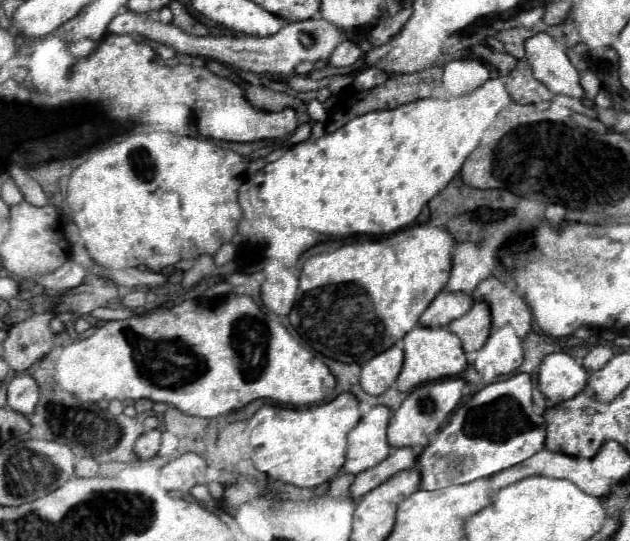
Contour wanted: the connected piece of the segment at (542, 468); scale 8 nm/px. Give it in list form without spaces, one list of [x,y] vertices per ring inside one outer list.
[[[541,450],[537,452],[533,458],[517,464],[517,466],[511,466],[509,470],[503,470],[501,474],[493,474],[487,478],[489,482],[489,490],[491,492],[497,492],[517,480],[523,480],[527,476],[547,476],[547,478],[567,478],[571,480],[577,488],[585,490],[587,494],[593,494],[593,496],[607,496],[609,492],[609,482],[603,482],[591,468],[591,462],[587,458],[577,458],[577,456],[569,456],[569,454],[557,454],[557,452],[551,452],[551,450]]]

